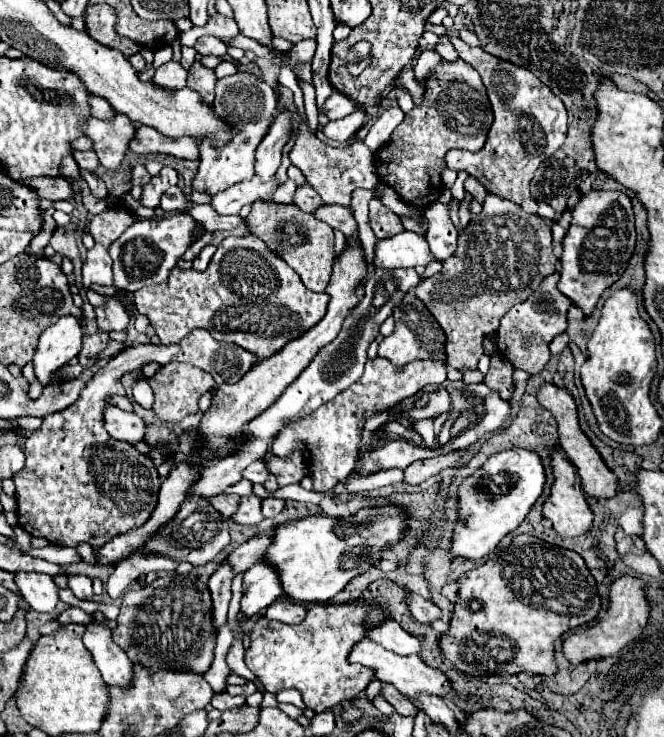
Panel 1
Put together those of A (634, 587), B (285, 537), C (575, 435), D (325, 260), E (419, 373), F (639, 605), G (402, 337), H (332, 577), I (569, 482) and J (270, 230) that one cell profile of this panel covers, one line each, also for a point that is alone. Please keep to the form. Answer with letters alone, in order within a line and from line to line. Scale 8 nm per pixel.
A F
B H
C
D J
E
G
I

